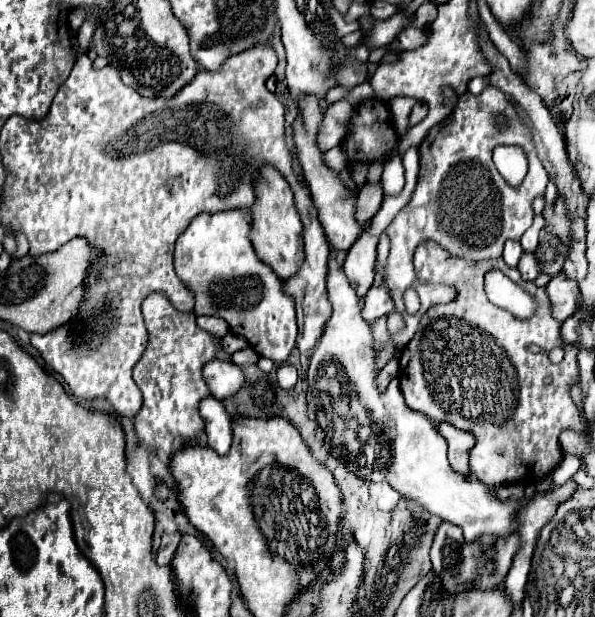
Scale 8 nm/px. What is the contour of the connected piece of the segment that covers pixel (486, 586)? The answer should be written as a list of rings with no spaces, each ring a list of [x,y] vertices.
[[[443,522],[439,526],[439,532],[435,534],[433,546],[431,546],[431,560],[433,560],[433,572],[439,576],[443,588],[455,596],[459,592],[465,592],[467,588],[479,588],[479,590],[495,590],[505,582],[505,576],[511,568],[513,556],[519,548],[519,534],[513,532],[507,538],[495,540],[493,544],[487,544],[487,536],[481,536],[477,542],[465,542],[461,528],[449,522]]]

